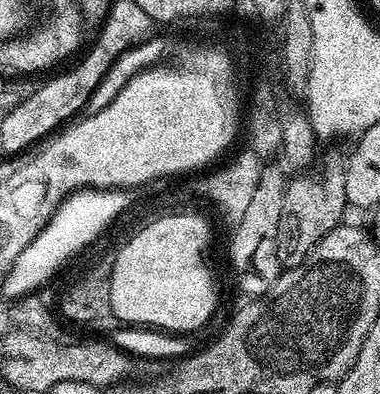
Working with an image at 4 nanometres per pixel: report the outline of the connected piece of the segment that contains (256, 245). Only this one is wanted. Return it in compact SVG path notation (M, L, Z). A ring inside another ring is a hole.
M265 165L248 208L240 216L234 239L230 242L230 262L238 273L238 282L246 296L261 296L270 289L284 267L277 258L277 230L280 228L288 175L278 166Z

